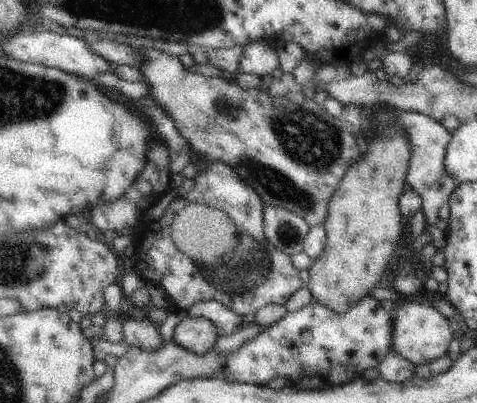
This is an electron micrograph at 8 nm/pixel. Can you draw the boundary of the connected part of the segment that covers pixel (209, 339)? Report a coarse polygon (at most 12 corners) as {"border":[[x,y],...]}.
{"border":[[187,317],[173,343],[196,356],[213,351],[218,336],[210,320]]}

